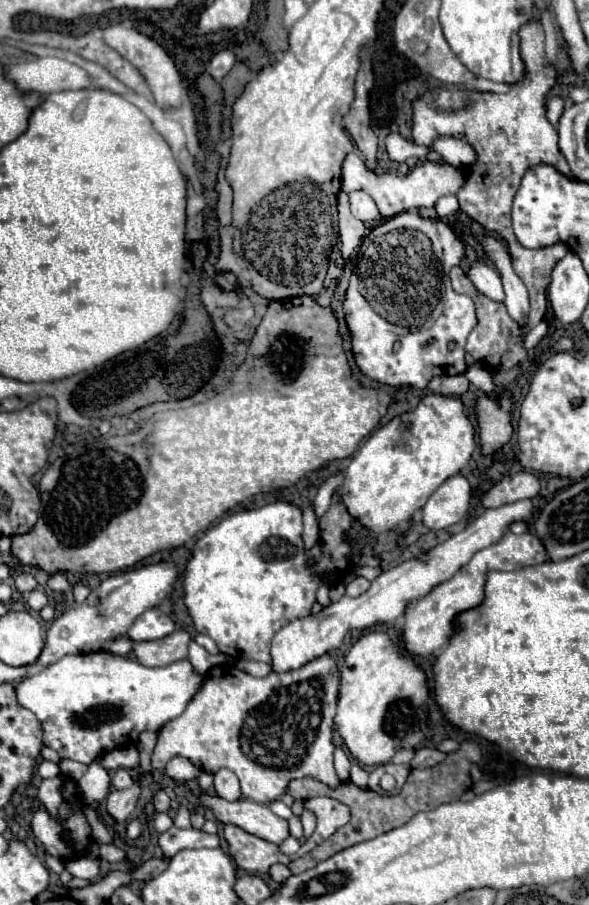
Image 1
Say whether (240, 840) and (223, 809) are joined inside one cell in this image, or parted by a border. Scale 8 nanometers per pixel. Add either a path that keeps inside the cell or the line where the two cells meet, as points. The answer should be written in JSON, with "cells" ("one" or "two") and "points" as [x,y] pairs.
{"cells":"two","points":[[222,826],[234,824],[245,830],[245,832],[250,832],[253,836],[258,836],[279,847]]}

